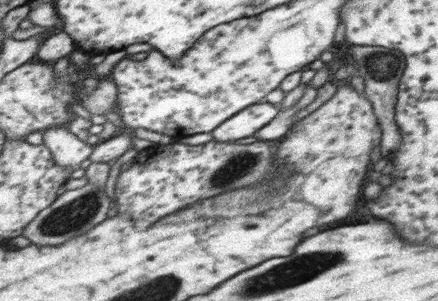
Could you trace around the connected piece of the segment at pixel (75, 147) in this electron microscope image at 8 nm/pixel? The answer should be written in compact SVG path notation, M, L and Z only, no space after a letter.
M55 126L43 132L43 143L47 145L57 166L77 169L81 162L91 158L95 145L89 145L84 140L79 140L67 126Z

